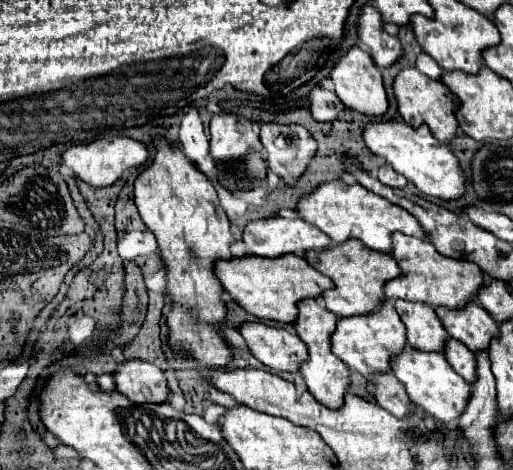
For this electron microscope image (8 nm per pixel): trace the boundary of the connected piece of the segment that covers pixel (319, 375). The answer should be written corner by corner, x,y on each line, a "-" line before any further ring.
305,298
303,302
299,302
299,318
293,322
297,336
305,342
309,350
309,358
301,362
299,372
307,384
307,390
313,394
313,398
327,408
329,406
339,408
343,404
343,396
349,386
349,370
339,358
335,358
335,354
331,352
331,344
329,344
329,336
335,330
335,322
337,322
335,314
331,314
315,298

